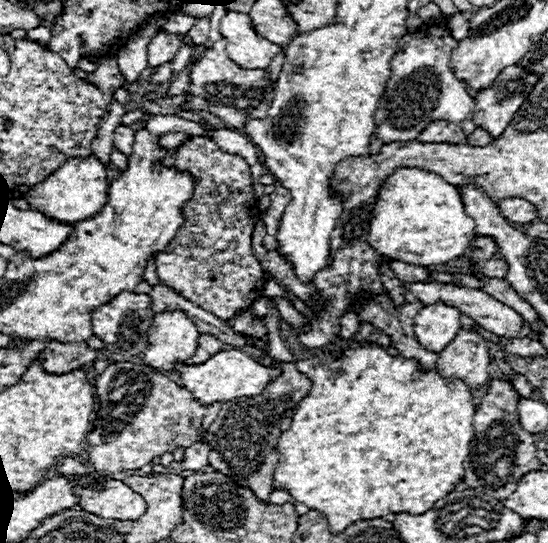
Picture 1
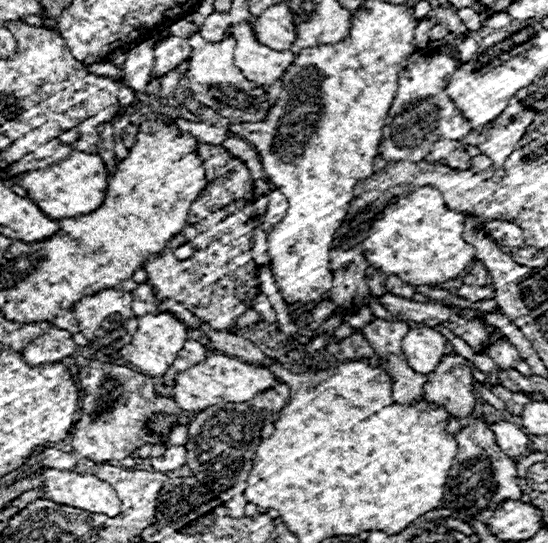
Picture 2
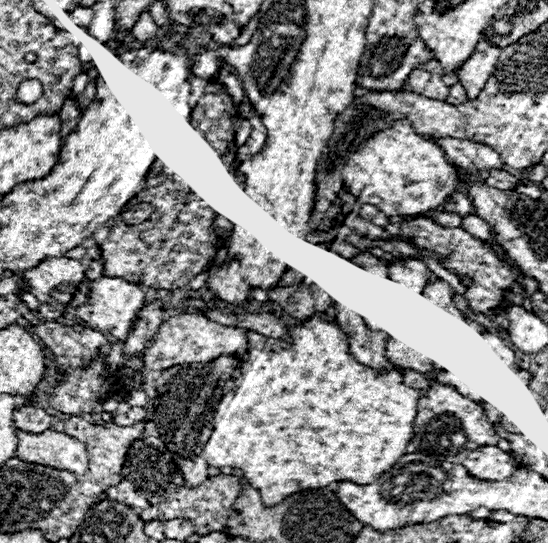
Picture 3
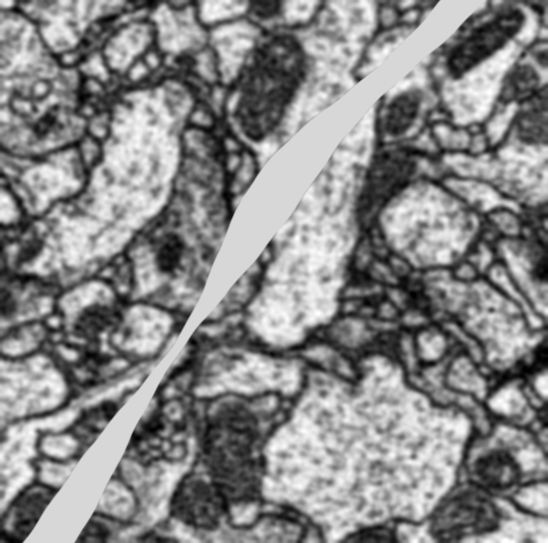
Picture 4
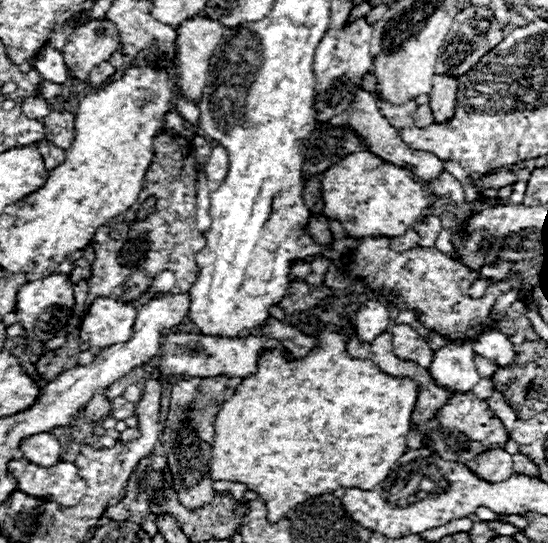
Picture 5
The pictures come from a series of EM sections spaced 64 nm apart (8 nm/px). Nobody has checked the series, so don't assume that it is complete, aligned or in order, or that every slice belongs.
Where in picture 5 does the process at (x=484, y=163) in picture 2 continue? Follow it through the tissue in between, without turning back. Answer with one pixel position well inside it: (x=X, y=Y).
(x=423, y=117)

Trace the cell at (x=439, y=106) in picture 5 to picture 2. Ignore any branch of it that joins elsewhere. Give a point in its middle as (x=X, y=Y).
(x=501, y=139)

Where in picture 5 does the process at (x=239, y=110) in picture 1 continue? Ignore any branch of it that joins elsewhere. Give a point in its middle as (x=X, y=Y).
(x=137, y=29)

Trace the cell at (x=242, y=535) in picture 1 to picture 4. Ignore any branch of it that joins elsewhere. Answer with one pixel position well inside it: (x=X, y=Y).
(x=199, y=523)

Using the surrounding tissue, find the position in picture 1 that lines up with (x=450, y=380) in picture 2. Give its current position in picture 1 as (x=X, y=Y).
(x=464, y=360)

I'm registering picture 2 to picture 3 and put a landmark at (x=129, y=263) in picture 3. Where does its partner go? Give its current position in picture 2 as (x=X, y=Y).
(x=173, y=303)

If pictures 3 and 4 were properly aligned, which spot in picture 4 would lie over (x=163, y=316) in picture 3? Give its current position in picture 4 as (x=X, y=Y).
(x=203, y=344)

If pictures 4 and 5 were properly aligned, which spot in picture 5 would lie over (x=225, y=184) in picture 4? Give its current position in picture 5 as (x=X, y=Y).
(x=198, y=181)

